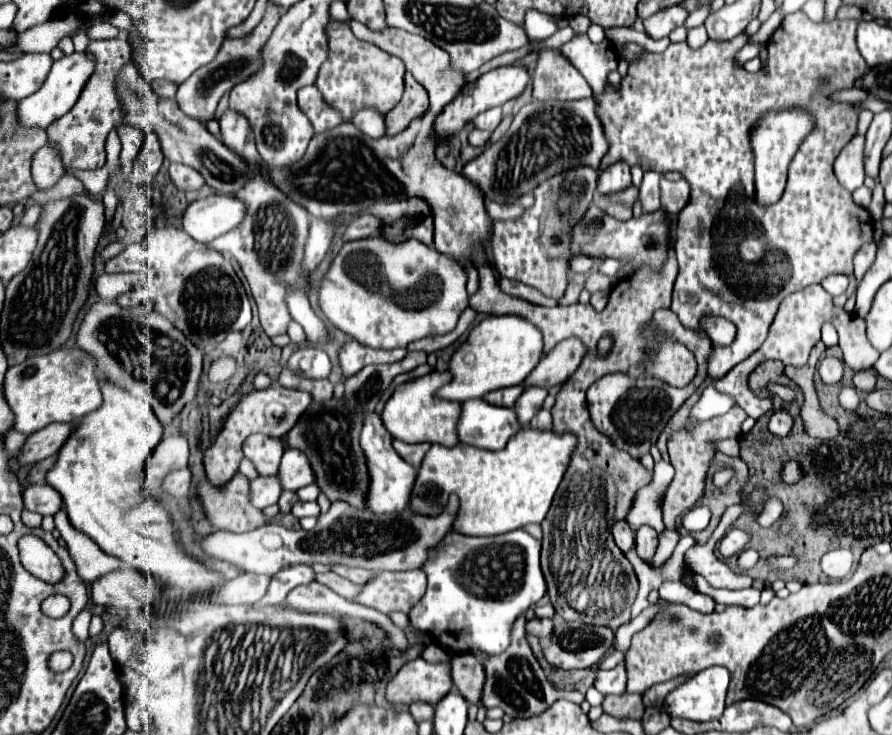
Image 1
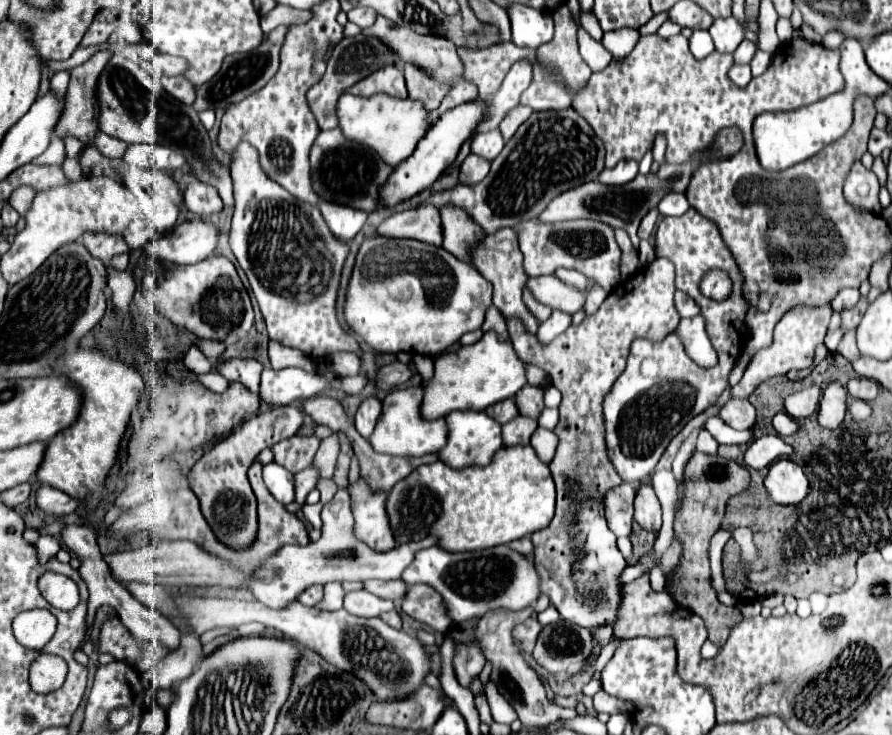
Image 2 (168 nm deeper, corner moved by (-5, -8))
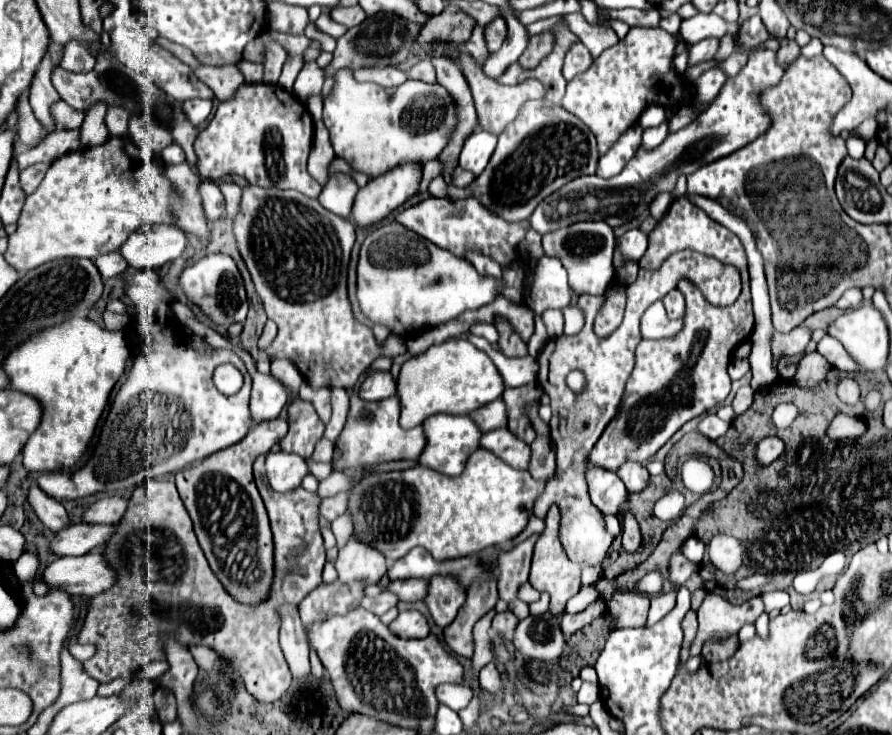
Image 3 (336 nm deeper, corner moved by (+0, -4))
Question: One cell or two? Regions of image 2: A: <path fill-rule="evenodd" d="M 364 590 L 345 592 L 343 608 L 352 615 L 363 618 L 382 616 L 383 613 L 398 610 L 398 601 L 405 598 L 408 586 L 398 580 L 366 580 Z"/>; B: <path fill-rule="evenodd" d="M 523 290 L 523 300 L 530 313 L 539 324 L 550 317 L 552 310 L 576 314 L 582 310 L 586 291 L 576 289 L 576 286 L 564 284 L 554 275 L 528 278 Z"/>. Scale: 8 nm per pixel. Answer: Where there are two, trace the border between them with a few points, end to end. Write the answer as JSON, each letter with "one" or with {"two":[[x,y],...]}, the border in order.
{"A":{"two":[[364,590],[368,590],[383,598],[391,599],[397,604]]},"B":{"two":[[526,289],[538,300],[551,310]]}}

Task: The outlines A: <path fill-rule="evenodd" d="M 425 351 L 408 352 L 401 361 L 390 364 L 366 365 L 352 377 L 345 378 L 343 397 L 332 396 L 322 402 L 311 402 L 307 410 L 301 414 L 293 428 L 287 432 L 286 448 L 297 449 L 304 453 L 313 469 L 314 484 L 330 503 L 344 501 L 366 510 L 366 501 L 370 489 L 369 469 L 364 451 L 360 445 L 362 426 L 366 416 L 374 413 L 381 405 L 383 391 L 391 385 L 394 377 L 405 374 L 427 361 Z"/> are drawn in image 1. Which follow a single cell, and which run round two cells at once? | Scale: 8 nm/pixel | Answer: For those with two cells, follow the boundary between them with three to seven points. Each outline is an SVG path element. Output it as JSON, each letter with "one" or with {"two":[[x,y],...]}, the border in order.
{"A":"one"}

